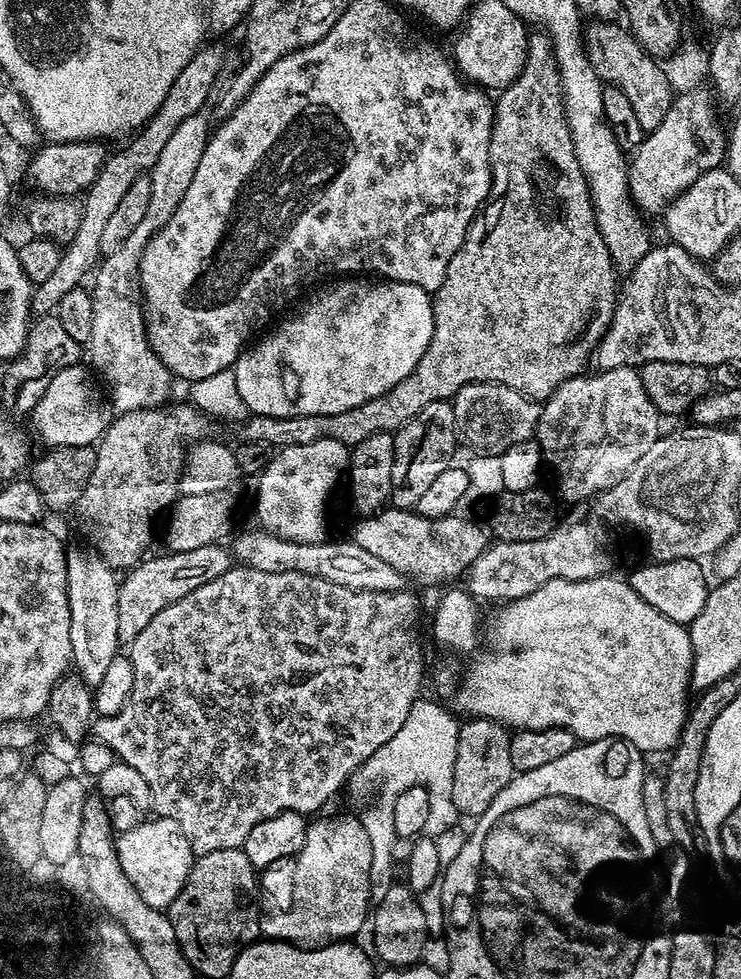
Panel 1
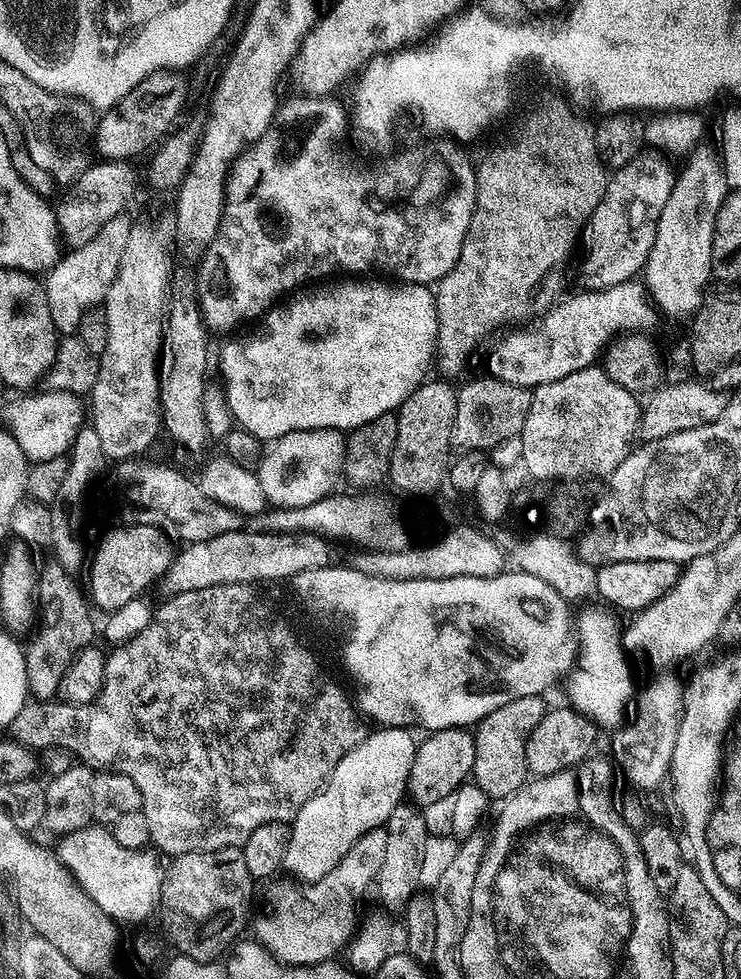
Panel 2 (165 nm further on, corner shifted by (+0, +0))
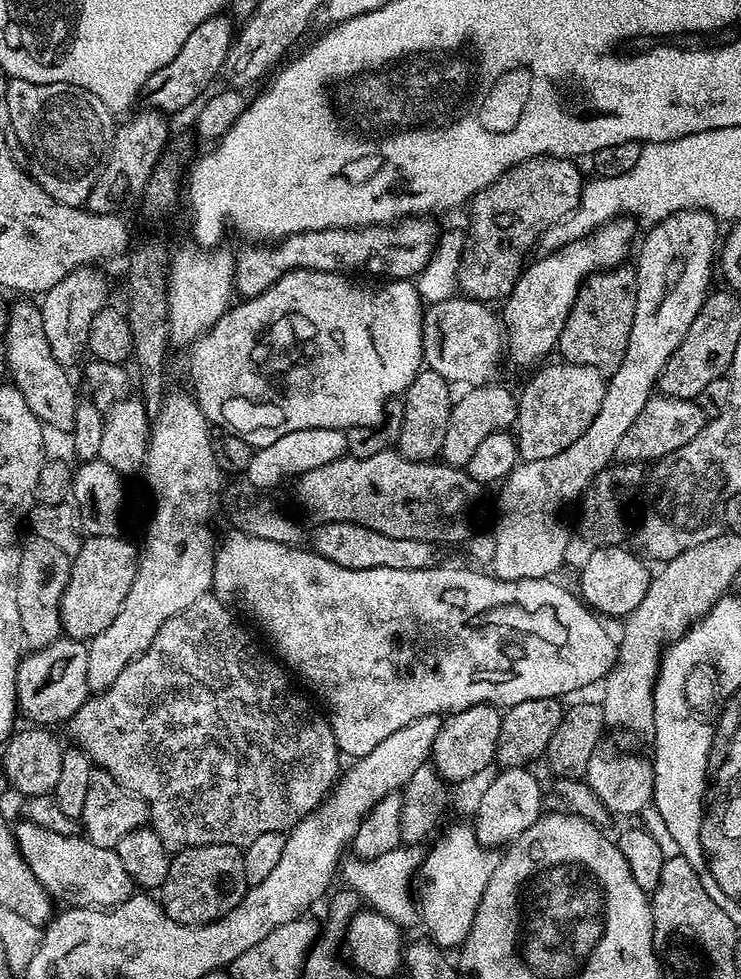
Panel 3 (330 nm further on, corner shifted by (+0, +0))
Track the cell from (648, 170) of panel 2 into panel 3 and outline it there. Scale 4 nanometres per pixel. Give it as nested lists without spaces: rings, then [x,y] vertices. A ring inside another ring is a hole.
[[[626,218],[609,220],[599,228],[593,228],[590,234],[569,239],[569,244],[562,245],[557,252],[541,260],[533,259],[525,267],[516,279],[514,290],[502,304],[502,323],[506,329],[506,352],[509,357],[512,355],[520,364],[532,364],[535,360],[543,361],[543,356],[559,345],[564,319],[568,317],[568,311],[574,306],[586,281],[625,263],[624,259],[632,248],[632,239],[636,236],[637,225],[630,223]]]

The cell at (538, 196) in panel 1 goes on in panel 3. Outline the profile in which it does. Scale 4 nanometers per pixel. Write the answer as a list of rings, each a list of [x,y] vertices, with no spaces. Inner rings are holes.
[[[535,156],[506,170],[494,183],[472,197],[470,201],[472,221],[468,224],[468,232],[466,231],[466,251],[459,263],[458,277],[459,291],[465,297],[481,302],[492,302],[488,300],[500,302],[511,294],[516,279],[526,267],[528,251],[535,246],[536,239],[547,228],[554,227],[559,220],[567,221],[580,204],[580,195],[586,180],[585,177],[580,177],[579,170],[572,164],[575,163],[563,156]]]

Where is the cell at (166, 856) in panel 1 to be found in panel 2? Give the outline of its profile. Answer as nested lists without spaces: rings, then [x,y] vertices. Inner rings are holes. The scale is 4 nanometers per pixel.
[[[87,826],[70,835],[63,835],[59,842],[58,855],[64,868],[107,916],[136,926],[139,920],[157,911],[165,869],[162,864],[160,868],[156,861],[155,851],[148,852],[144,848],[129,850],[126,846],[120,846],[104,826]]]

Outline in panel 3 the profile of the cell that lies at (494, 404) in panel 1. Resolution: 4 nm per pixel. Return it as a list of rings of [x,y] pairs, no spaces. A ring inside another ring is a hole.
[[[489,382],[469,387],[455,397],[450,410],[450,422],[446,422],[446,438],[442,442],[439,459],[453,468],[464,468],[474,450],[495,432],[511,429],[520,409],[515,391],[503,388],[500,382]]]

